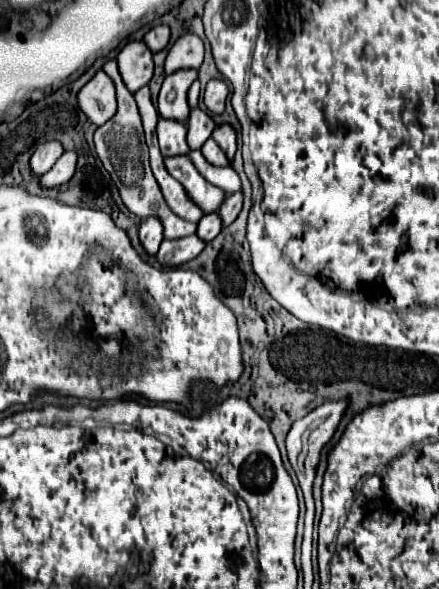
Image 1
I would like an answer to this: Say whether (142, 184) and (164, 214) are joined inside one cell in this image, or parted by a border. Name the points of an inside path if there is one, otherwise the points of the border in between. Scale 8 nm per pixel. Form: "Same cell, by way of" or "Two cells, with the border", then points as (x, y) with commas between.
Same cell, by way of (153, 199)

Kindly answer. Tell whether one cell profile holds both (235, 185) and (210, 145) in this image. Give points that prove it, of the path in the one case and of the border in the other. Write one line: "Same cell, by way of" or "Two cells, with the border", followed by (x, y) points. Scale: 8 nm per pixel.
Two cells, with the border (200, 150), (203, 154), (203, 157), (211, 165), (214, 165), (215, 167), (226, 167), (230, 165)

